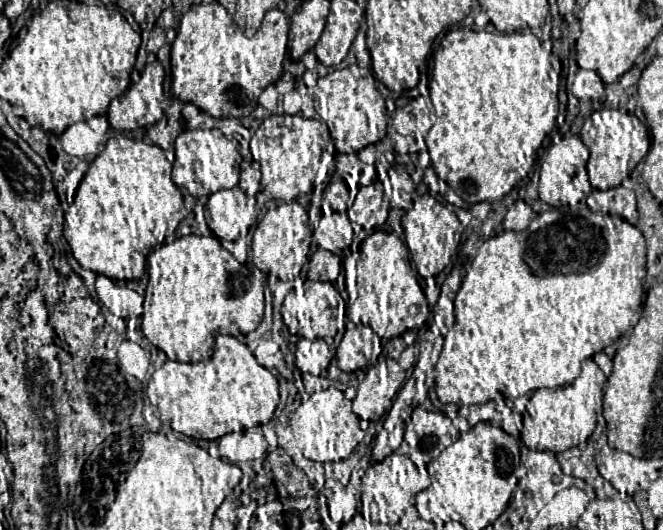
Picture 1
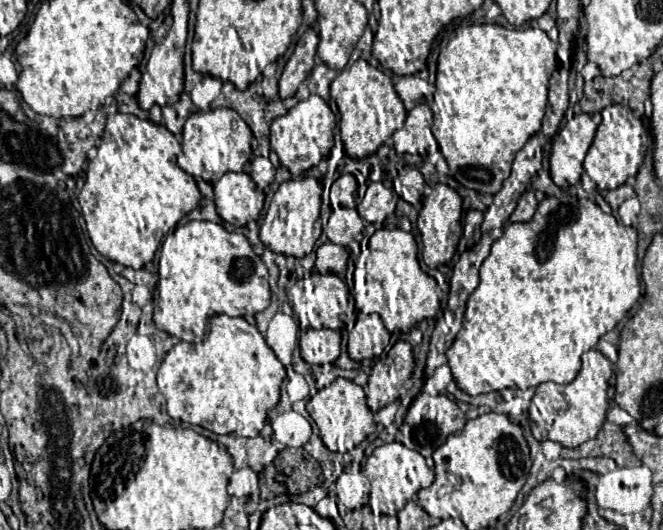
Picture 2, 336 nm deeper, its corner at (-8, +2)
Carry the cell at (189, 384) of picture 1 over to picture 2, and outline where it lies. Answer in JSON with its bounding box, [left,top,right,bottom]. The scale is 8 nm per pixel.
[158,315,284,437]

